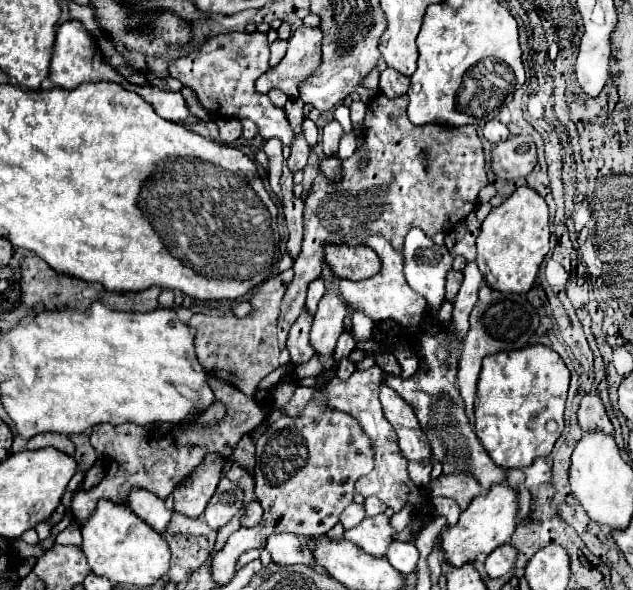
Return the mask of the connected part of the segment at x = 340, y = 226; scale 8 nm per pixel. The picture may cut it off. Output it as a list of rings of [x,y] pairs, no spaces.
[[[376,94],[372,102],[368,102],[364,126],[362,126],[362,140],[364,144],[346,160],[342,162],[342,178],[328,178],[320,172],[304,200],[304,240],[302,250],[294,262],[294,282],[288,286],[282,310],[278,318],[278,346],[282,350],[286,347],[286,336],[294,320],[300,316],[306,288],[308,284],[322,274],[324,248],[326,244],[334,246],[362,246],[370,234],[382,234],[394,250],[402,250],[404,236],[410,228],[422,228],[430,238],[438,232],[446,232],[458,222],[466,220],[470,212],[478,206],[478,192],[488,184],[486,176],[486,160],[482,142],[478,138],[478,130],[474,124],[470,126],[416,126],[406,116],[408,96],[402,94],[398,98],[388,98],[386,94]]]

